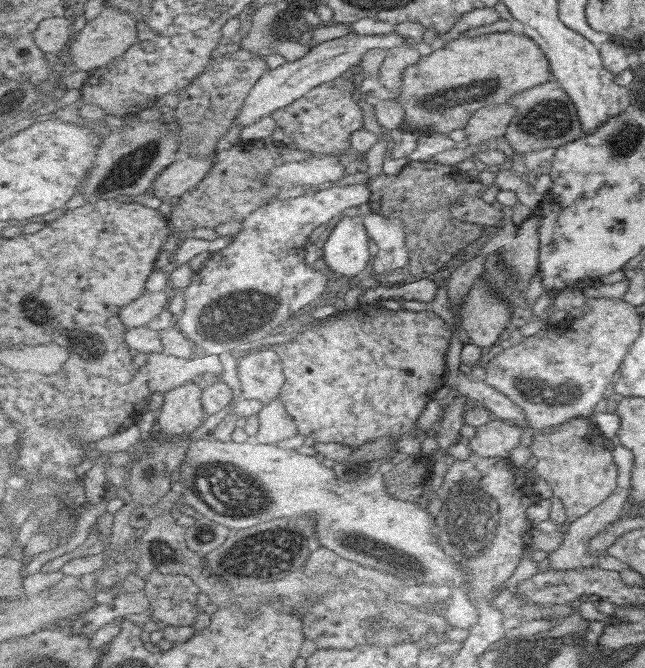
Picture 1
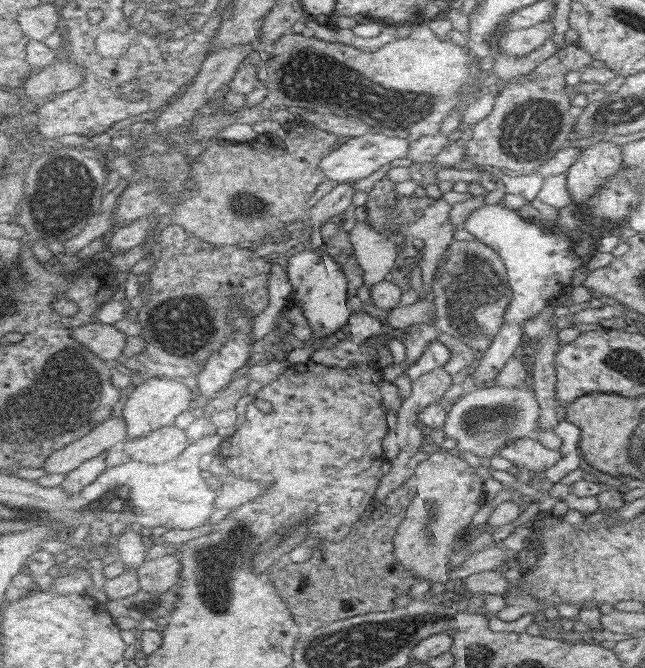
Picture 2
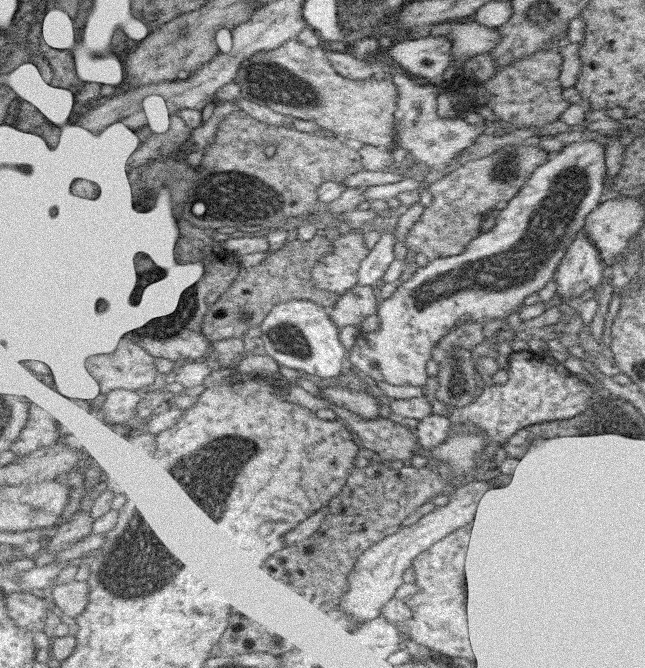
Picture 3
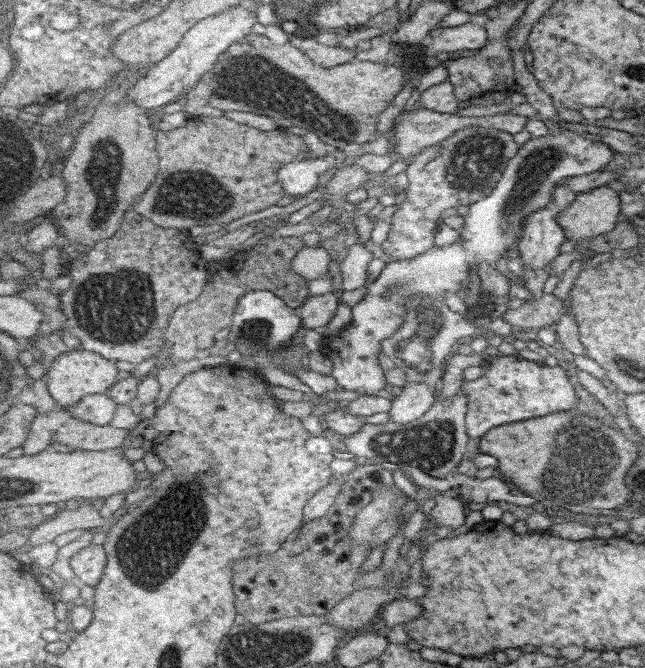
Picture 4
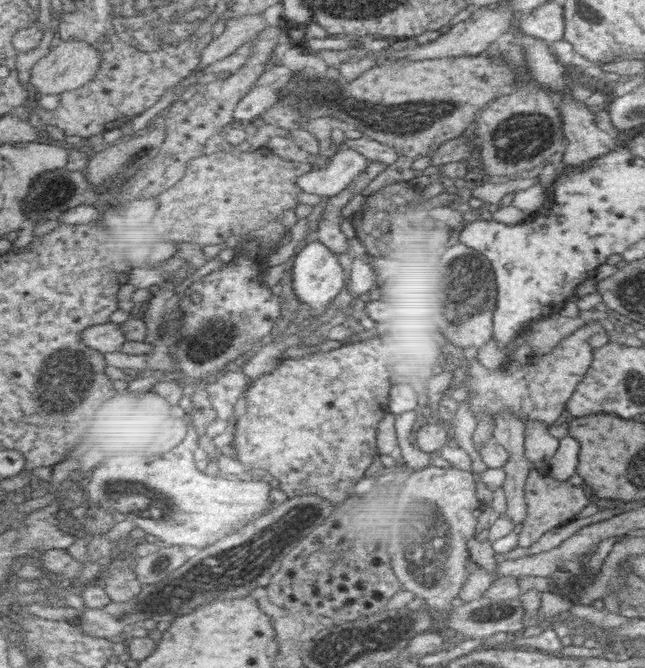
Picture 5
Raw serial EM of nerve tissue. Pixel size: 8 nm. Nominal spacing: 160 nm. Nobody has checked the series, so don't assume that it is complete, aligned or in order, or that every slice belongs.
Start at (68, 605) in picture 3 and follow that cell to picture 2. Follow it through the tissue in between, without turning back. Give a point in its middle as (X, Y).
(163, 574)

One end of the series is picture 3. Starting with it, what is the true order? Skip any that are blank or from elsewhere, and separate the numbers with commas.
3, 4, 2, 5, 1

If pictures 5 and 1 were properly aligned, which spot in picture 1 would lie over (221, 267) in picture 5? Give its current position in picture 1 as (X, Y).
(239, 253)

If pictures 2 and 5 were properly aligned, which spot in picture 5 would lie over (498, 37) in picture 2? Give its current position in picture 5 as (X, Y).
(489, 51)

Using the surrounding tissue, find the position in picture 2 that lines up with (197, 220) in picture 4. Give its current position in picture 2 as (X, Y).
(258, 233)

